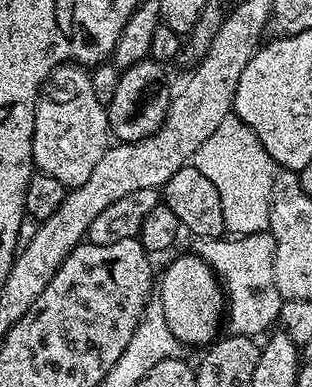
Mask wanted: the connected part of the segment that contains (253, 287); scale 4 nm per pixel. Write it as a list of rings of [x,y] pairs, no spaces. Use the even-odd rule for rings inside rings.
[[[269,230],[251,235],[237,237],[219,237],[216,239],[204,239],[197,244],[196,253],[205,261],[215,275],[218,276],[228,304],[228,327],[236,335],[261,336],[261,331],[269,332],[277,324],[278,314],[283,305],[280,289],[276,289],[276,273],[274,272],[274,250],[276,241],[270,236]]]

